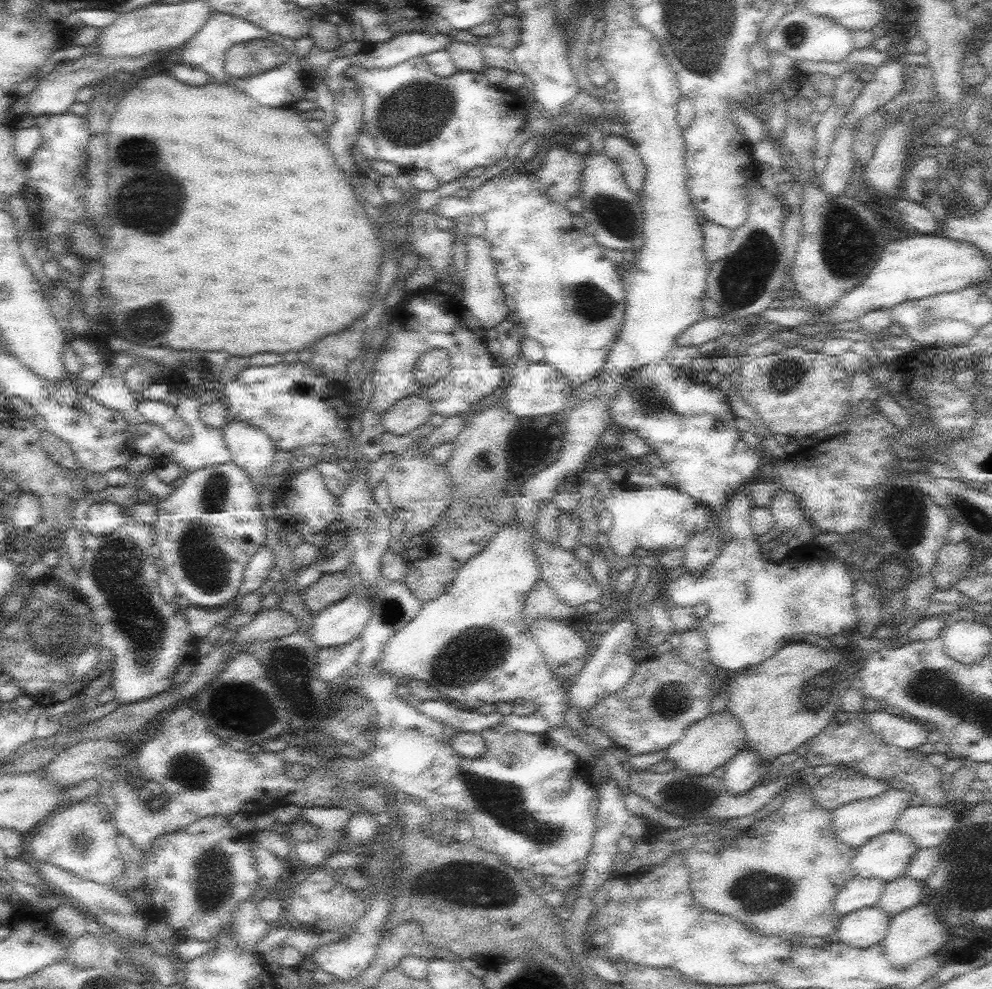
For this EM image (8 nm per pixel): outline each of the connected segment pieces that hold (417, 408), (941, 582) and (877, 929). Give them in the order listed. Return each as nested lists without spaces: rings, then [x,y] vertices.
[[[407,396],[381,414],[381,424],[385,426],[385,432],[405,436],[419,426],[427,426],[427,418],[431,416],[433,414],[423,396]]]
[[[965,542],[959,544],[943,544],[937,552],[937,562],[931,570],[931,576],[935,580],[937,590],[947,590],[947,588],[955,588],[959,580],[963,580],[965,570],[971,570],[971,556],[973,550],[971,546]]]
[[[877,906],[855,910],[841,918],[833,940],[847,944],[851,948],[865,950],[865,948],[881,944],[881,940],[885,940],[889,920],[891,920],[891,916],[887,912],[883,912],[883,908],[877,908]]]

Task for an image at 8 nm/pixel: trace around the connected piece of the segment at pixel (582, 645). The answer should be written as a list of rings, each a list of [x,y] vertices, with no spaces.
[[[539,620],[531,624],[529,634],[543,650],[551,672],[561,680],[575,680],[575,676],[585,668],[591,646],[573,626],[567,626],[567,622]]]

